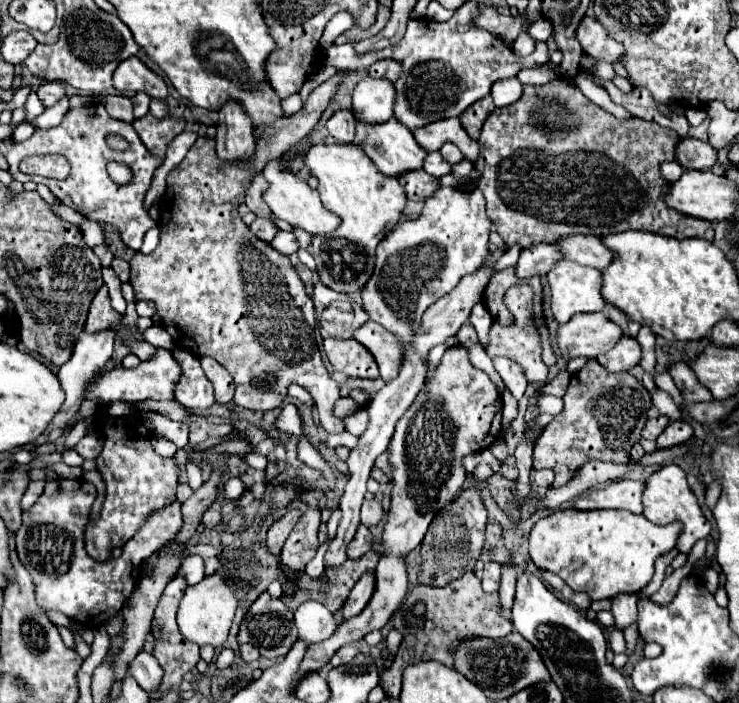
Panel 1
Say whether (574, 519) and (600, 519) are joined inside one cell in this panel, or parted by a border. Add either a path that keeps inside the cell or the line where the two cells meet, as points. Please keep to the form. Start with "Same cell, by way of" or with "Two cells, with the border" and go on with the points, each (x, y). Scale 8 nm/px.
Same cell, by way of (591, 525)

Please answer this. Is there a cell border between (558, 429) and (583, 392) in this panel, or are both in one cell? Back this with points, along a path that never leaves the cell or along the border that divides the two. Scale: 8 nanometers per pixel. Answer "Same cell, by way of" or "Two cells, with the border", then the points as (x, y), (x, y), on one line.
Same cell, by way of (575, 411)

